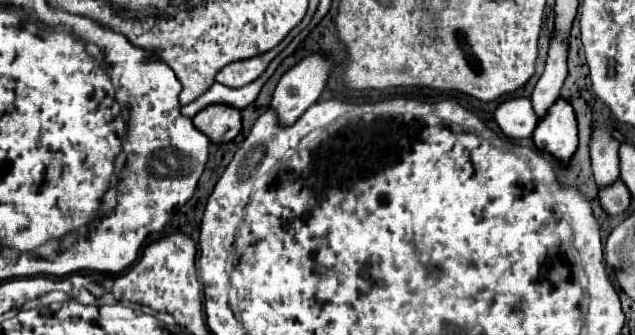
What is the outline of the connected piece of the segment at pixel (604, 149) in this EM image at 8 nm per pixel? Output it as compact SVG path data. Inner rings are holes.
M603 129L593 131L591 139L591 161L593 161L593 175L599 189L609 187L619 179L619 143L605 133Z

